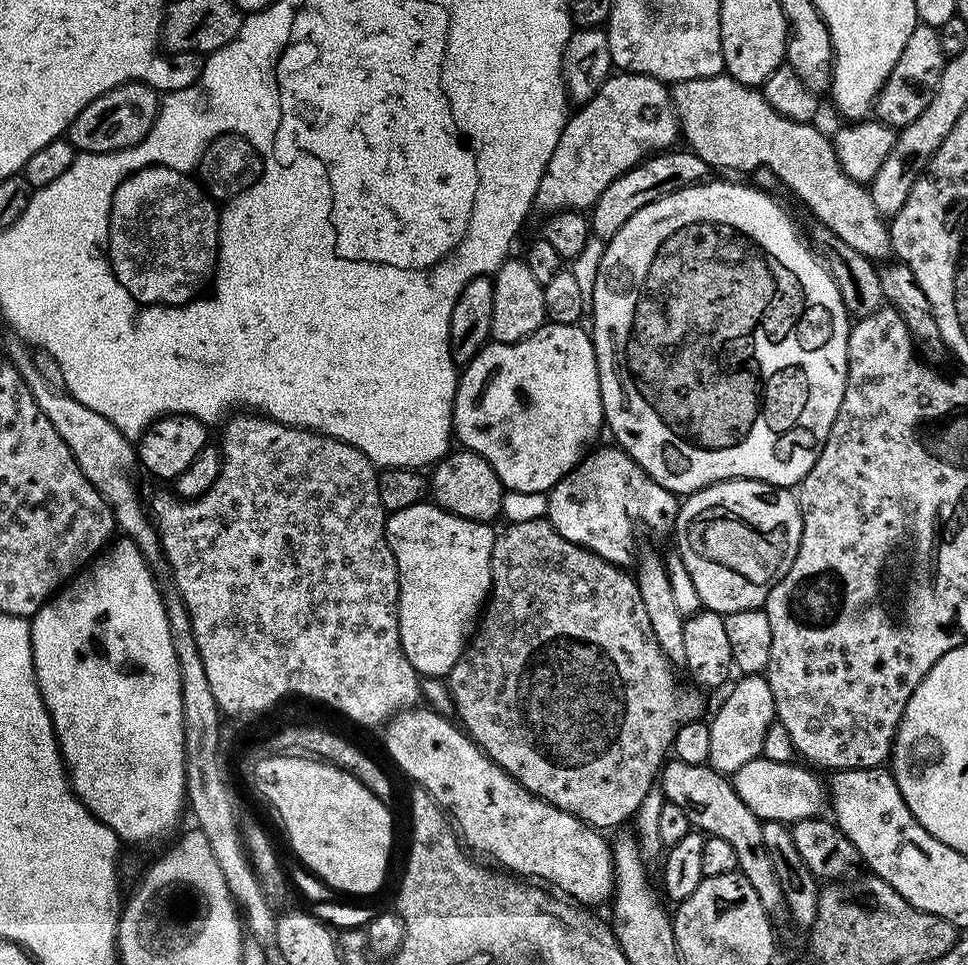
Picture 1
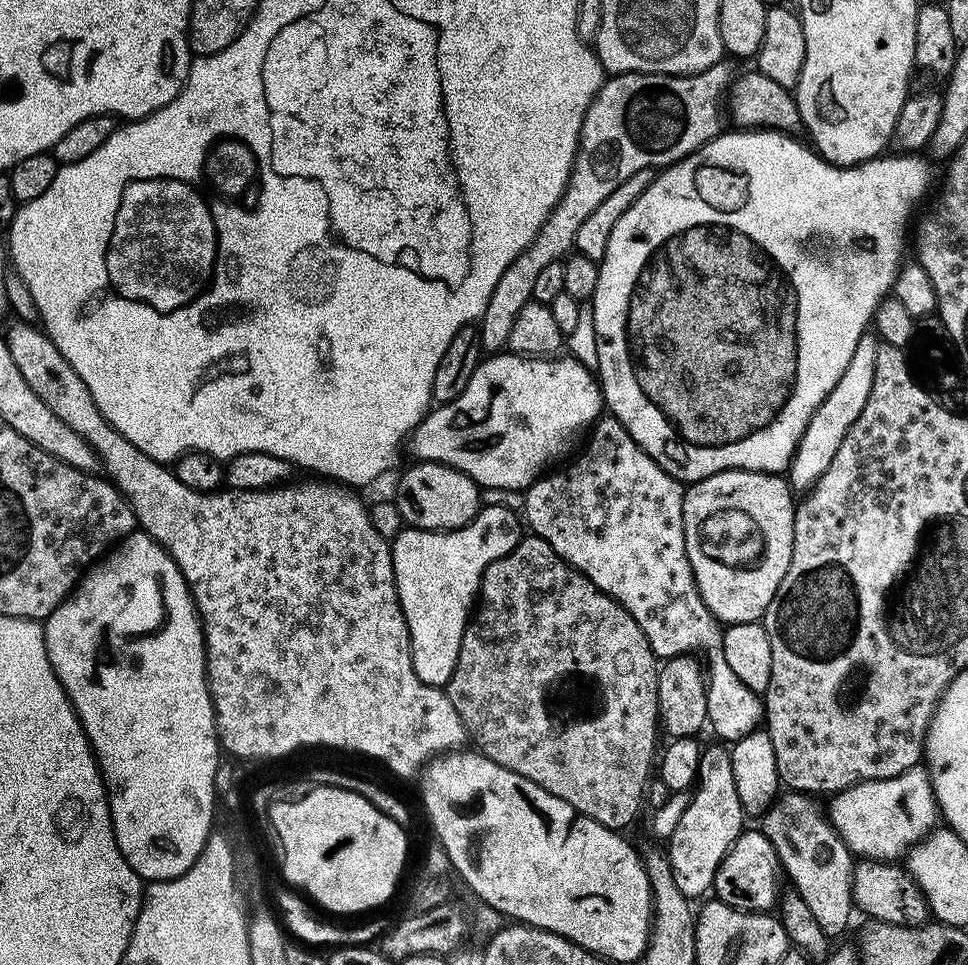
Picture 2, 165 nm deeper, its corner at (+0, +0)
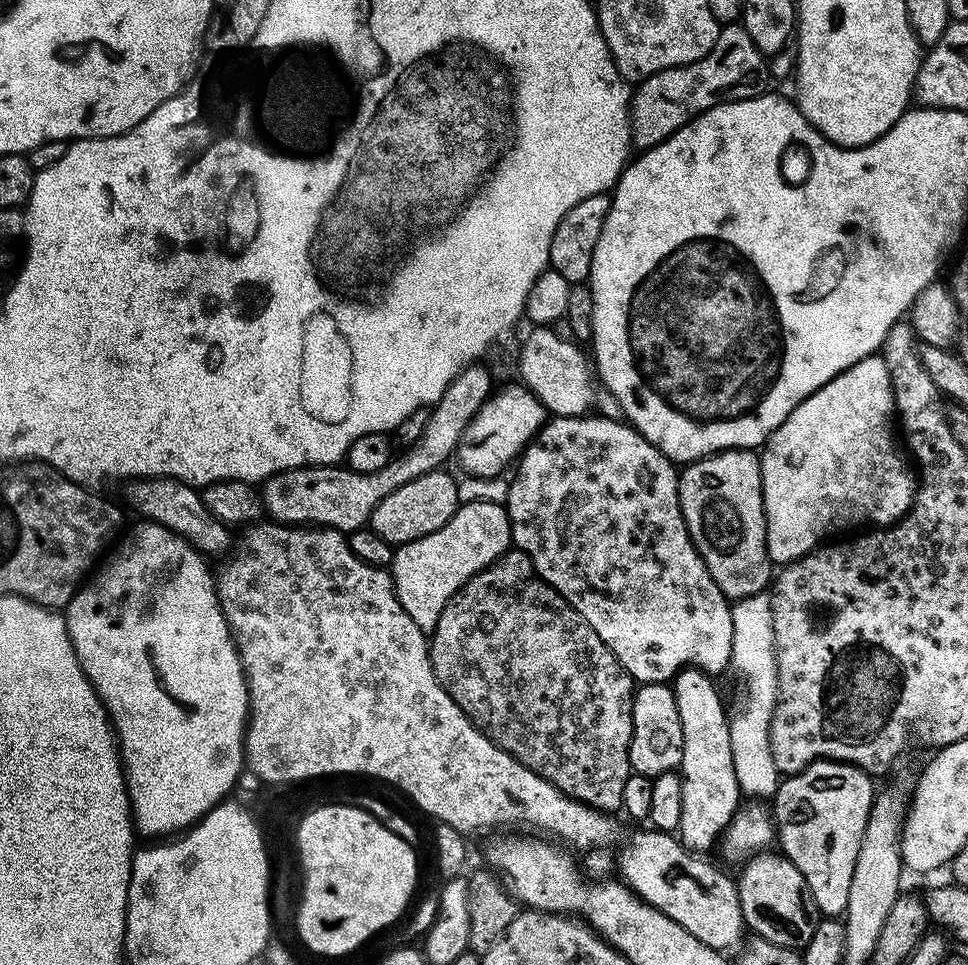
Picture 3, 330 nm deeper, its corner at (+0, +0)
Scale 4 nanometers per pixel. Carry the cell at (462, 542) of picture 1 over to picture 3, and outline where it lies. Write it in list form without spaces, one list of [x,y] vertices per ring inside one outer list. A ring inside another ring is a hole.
[[[492,500],[461,503],[442,530],[434,530],[434,534],[426,534],[426,538],[401,544],[395,549],[390,571],[396,583],[396,597],[402,602],[406,614],[418,622],[425,634],[430,634],[436,629],[448,599],[468,579],[477,576],[512,547],[512,527],[503,503],[495,504]]]

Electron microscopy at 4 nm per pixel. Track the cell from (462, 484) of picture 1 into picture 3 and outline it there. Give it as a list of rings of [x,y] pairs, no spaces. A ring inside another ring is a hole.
[[[437,470],[414,478],[414,482],[406,482],[406,486],[398,486],[394,494],[382,498],[374,510],[370,527],[394,546],[409,544],[418,538],[426,538],[426,534],[434,534],[434,530],[442,530],[461,503],[455,478],[448,470]]]

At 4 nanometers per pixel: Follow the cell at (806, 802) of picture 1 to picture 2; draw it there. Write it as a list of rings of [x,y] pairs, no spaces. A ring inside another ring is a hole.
[[[924,766],[911,768],[894,778],[855,784],[835,793],[829,800],[832,801],[826,804],[828,823],[844,839],[853,857],[865,860],[899,861],[938,824],[932,778]]]

